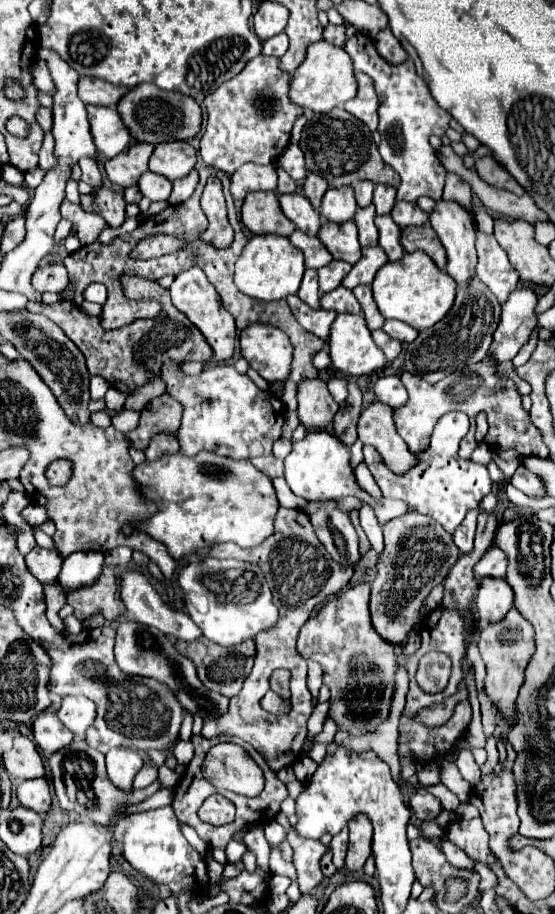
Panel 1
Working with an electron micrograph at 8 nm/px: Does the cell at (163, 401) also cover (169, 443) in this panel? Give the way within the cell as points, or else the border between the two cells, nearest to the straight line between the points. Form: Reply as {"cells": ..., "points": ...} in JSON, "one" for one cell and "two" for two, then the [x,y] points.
{"cells":"two","points":[[144,451],[151,445],[152,437],[154,437],[155,434],[176,433]]}

